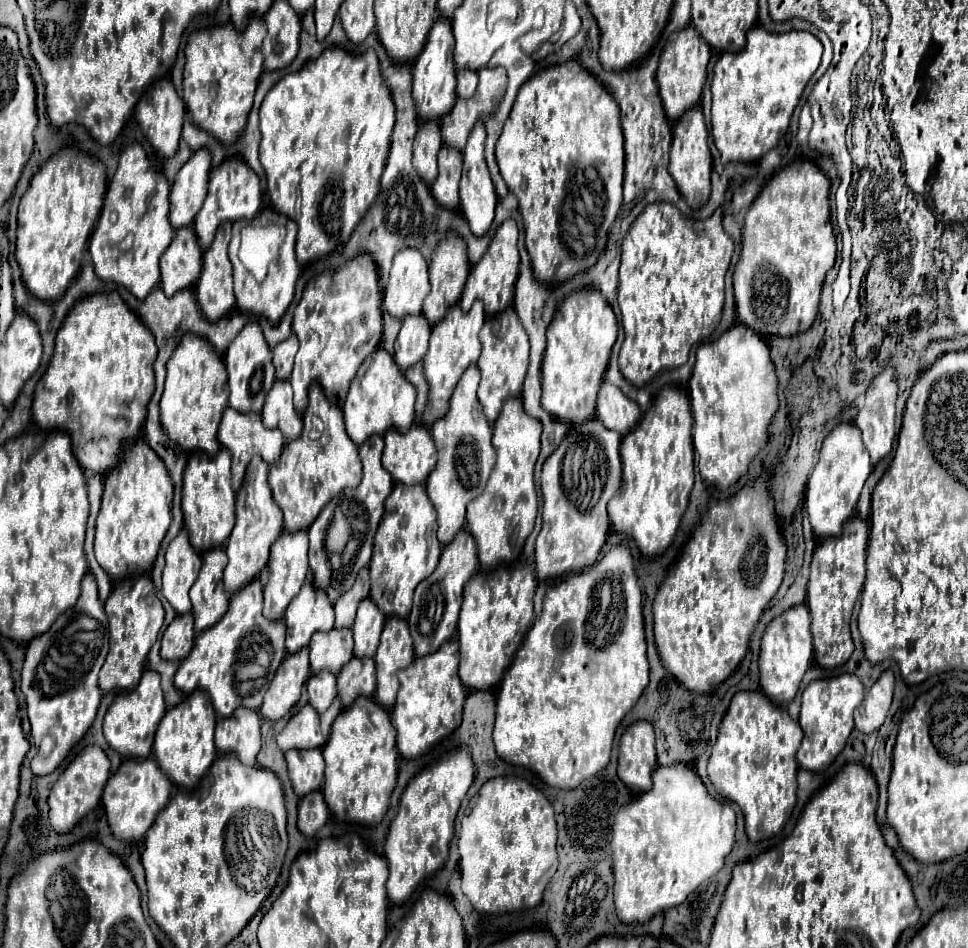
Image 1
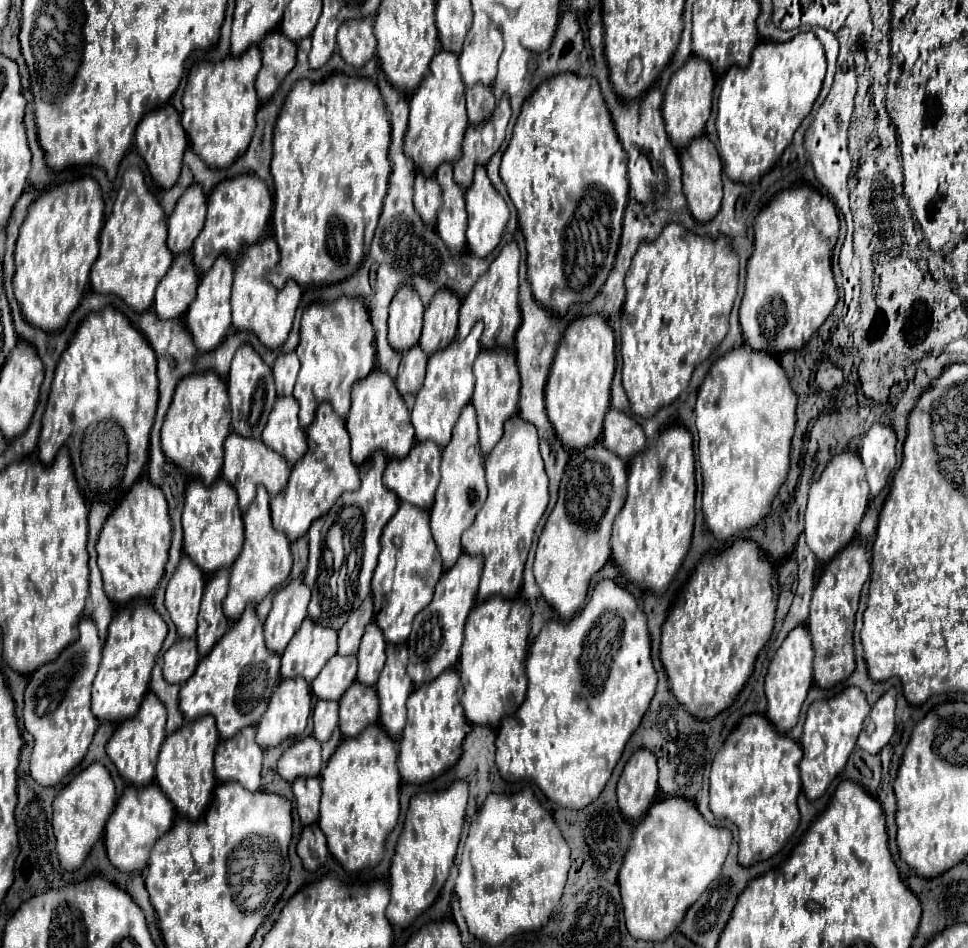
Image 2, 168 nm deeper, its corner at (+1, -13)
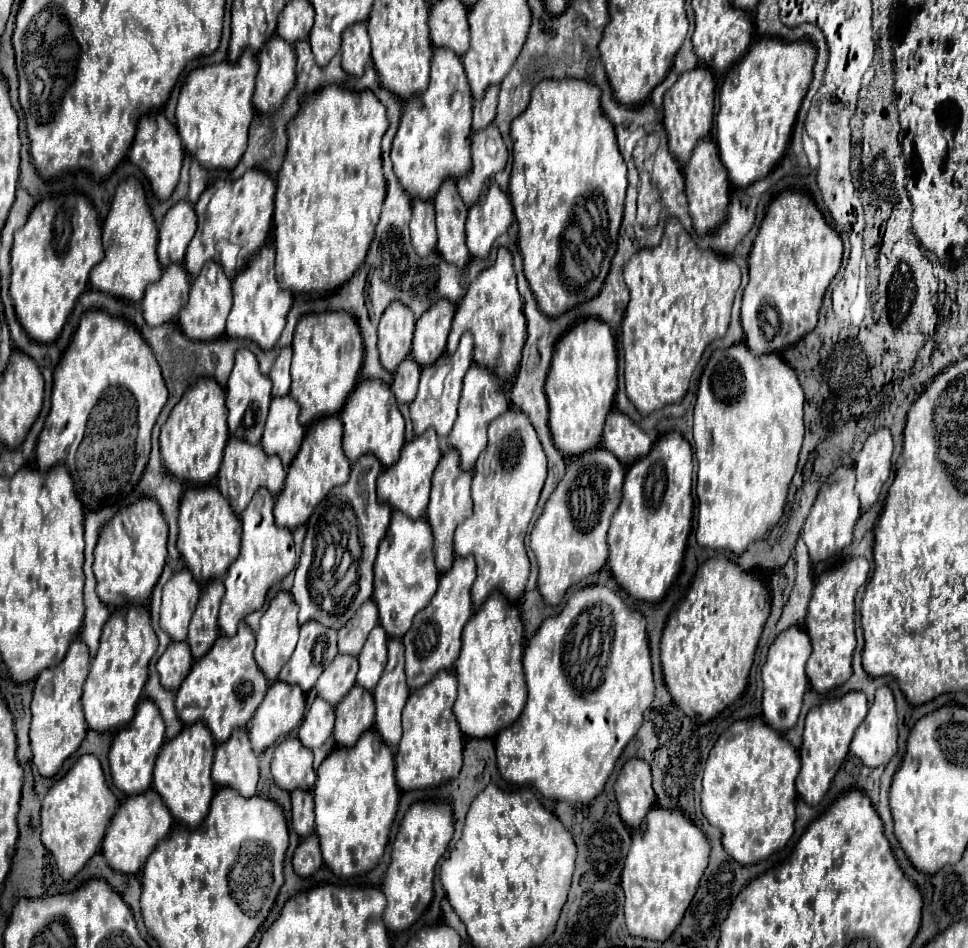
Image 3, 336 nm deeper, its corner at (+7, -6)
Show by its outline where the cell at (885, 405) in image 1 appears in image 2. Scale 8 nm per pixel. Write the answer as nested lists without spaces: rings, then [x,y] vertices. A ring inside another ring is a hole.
[[[872,425],[862,439],[860,457],[866,467],[870,495],[876,497],[896,467],[896,433],[886,425]]]

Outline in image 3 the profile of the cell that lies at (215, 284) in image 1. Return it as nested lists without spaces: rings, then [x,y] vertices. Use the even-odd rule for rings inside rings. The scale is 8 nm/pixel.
[[[208,262],[202,268],[200,276],[196,276],[192,280],[190,300],[180,310],[180,316],[178,316],[180,328],[192,340],[216,340],[216,338],[224,336],[224,324],[226,324],[226,316],[230,312],[230,306],[232,306],[230,278],[224,274],[224,270],[218,262]]]

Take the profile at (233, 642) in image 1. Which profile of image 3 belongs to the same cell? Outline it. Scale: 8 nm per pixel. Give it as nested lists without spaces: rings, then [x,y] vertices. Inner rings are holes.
[[[240,622],[236,636],[218,636],[216,644],[194,662],[190,674],[176,692],[176,710],[184,724],[204,722],[216,742],[224,742],[234,728],[244,728],[260,706],[268,678],[260,672],[254,656],[254,632],[246,622]]]

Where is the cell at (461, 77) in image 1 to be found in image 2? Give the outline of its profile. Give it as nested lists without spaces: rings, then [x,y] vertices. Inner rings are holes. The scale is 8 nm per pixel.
[[[472,87],[466,91],[466,109],[470,125],[480,125],[488,121],[496,107],[496,99],[490,87]]]

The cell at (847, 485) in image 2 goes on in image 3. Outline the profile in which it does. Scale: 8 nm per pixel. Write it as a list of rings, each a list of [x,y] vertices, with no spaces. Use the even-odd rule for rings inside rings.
[[[838,466],[820,486],[820,492],[810,508],[810,514],[804,520],[804,528],[800,532],[802,540],[808,546],[808,554],[812,562],[820,562],[842,550],[852,542],[852,528],[860,516],[860,500],[856,494],[856,476],[854,468]]]

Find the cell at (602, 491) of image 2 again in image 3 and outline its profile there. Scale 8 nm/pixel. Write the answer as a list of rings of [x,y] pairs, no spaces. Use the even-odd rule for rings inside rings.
[[[594,448],[568,460],[564,478],[548,498],[530,534],[530,548],[540,568],[538,590],[546,604],[558,606],[568,588],[580,584],[604,566],[608,556],[606,532],[622,498],[624,474],[626,468],[606,448]]]

